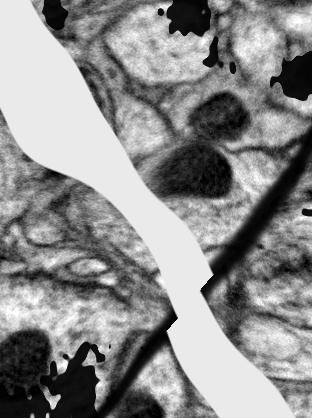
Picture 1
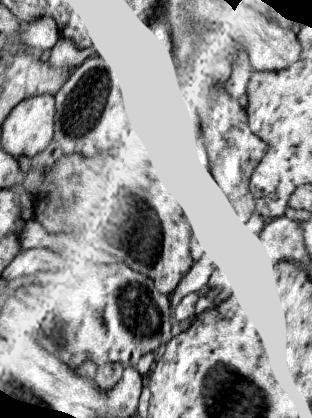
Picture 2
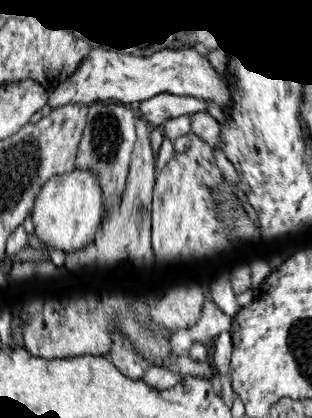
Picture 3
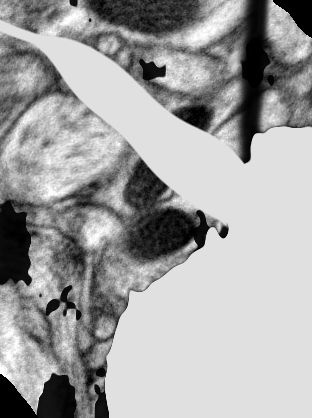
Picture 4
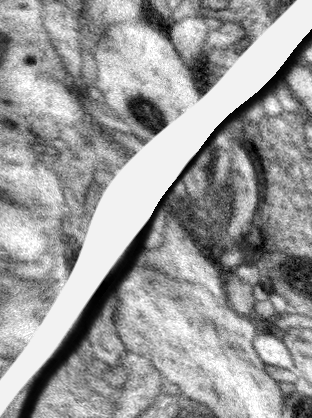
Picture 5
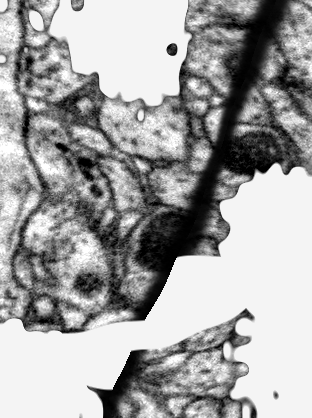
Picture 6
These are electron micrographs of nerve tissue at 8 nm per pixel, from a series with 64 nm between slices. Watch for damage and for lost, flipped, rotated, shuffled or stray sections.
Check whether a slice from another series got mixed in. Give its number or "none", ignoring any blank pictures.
5

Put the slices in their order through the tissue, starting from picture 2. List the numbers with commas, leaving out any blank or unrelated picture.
2, 6, 3, 1, 4

